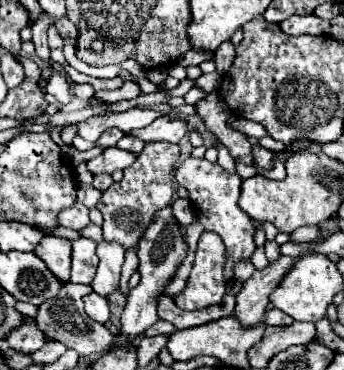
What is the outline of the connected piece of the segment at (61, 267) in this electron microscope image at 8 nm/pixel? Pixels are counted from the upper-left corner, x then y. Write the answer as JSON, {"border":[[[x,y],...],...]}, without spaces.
{"border":[[[45,235],[41,243],[35,247],[35,255],[45,261],[45,265],[61,277],[61,281],[69,281],[71,271],[71,241],[57,237],[57,235]]]}

